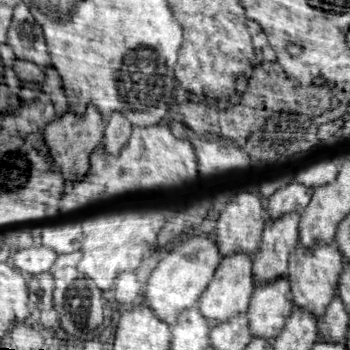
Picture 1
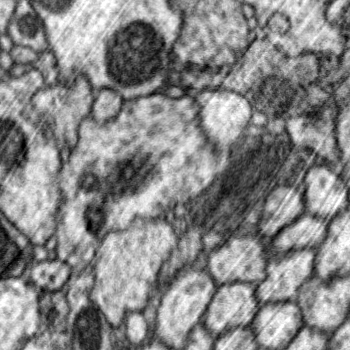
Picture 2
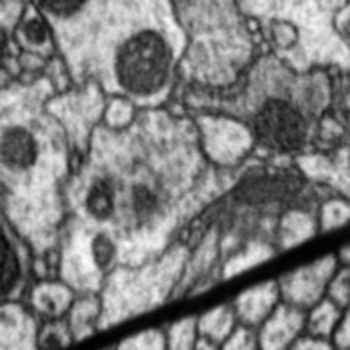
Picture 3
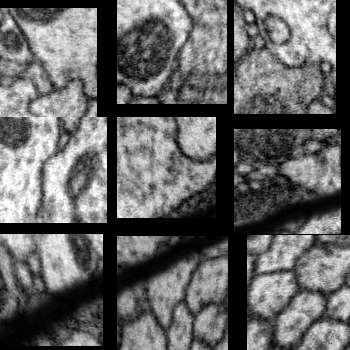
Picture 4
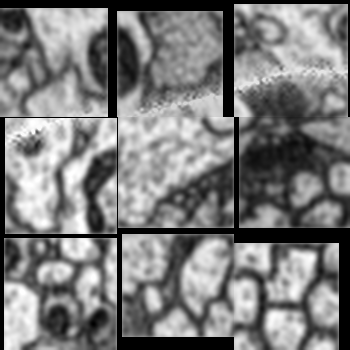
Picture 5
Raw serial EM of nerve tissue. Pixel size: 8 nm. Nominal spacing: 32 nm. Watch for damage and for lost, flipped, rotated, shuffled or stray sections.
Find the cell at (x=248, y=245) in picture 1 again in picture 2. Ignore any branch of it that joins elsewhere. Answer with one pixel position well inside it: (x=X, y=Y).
(x=238, y=264)

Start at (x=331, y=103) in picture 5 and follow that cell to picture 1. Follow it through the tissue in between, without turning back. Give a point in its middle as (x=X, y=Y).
(x=327, y=130)

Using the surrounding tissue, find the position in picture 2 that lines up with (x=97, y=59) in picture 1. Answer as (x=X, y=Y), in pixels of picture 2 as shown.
(x=93, y=40)

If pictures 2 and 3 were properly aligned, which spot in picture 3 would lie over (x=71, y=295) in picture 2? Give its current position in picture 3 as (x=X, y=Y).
(x=72, y=325)

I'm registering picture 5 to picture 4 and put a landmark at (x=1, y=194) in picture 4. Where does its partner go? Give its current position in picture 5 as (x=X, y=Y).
(x=22, y=198)

